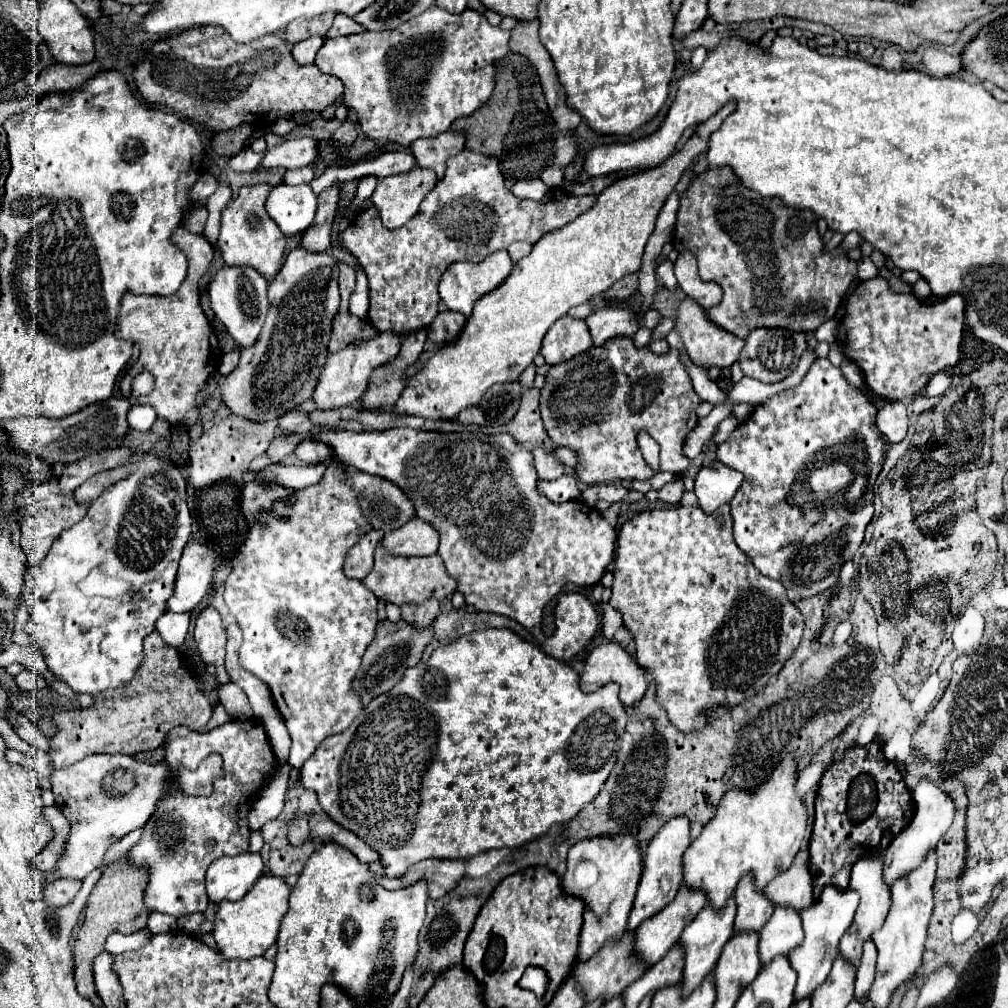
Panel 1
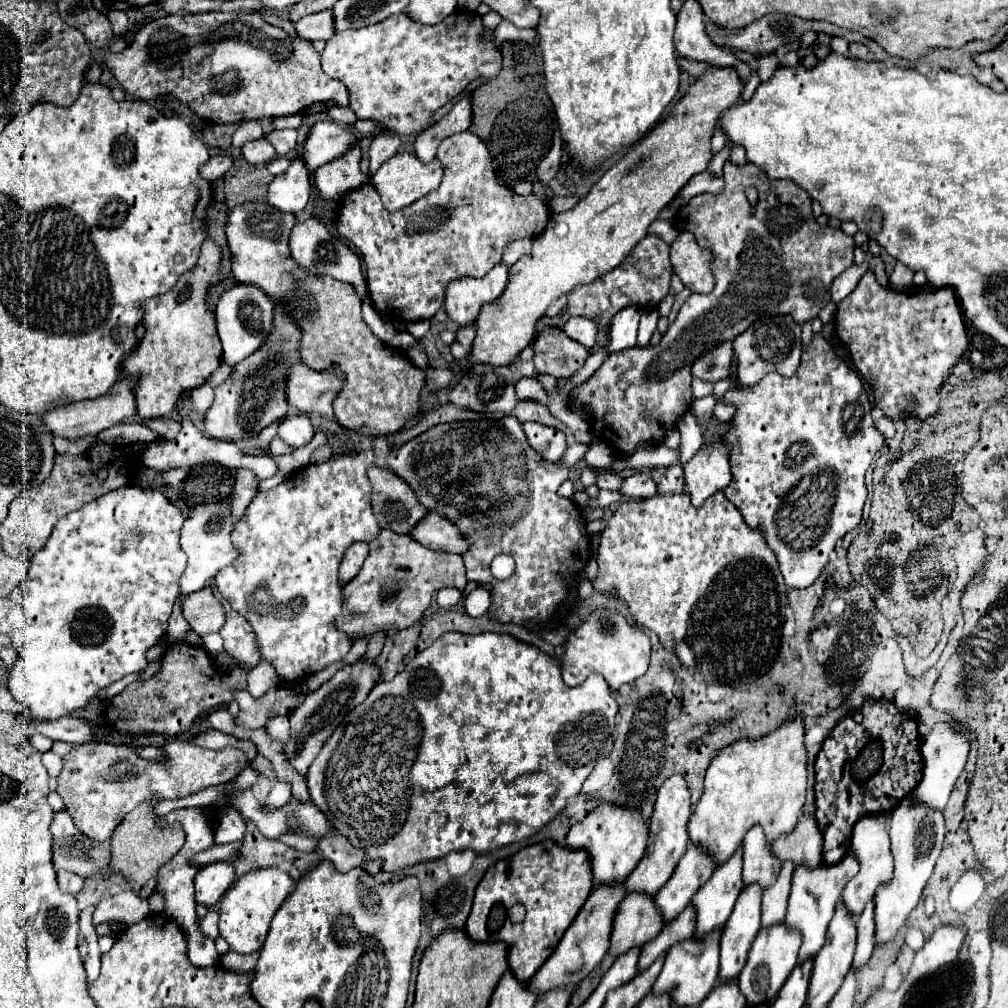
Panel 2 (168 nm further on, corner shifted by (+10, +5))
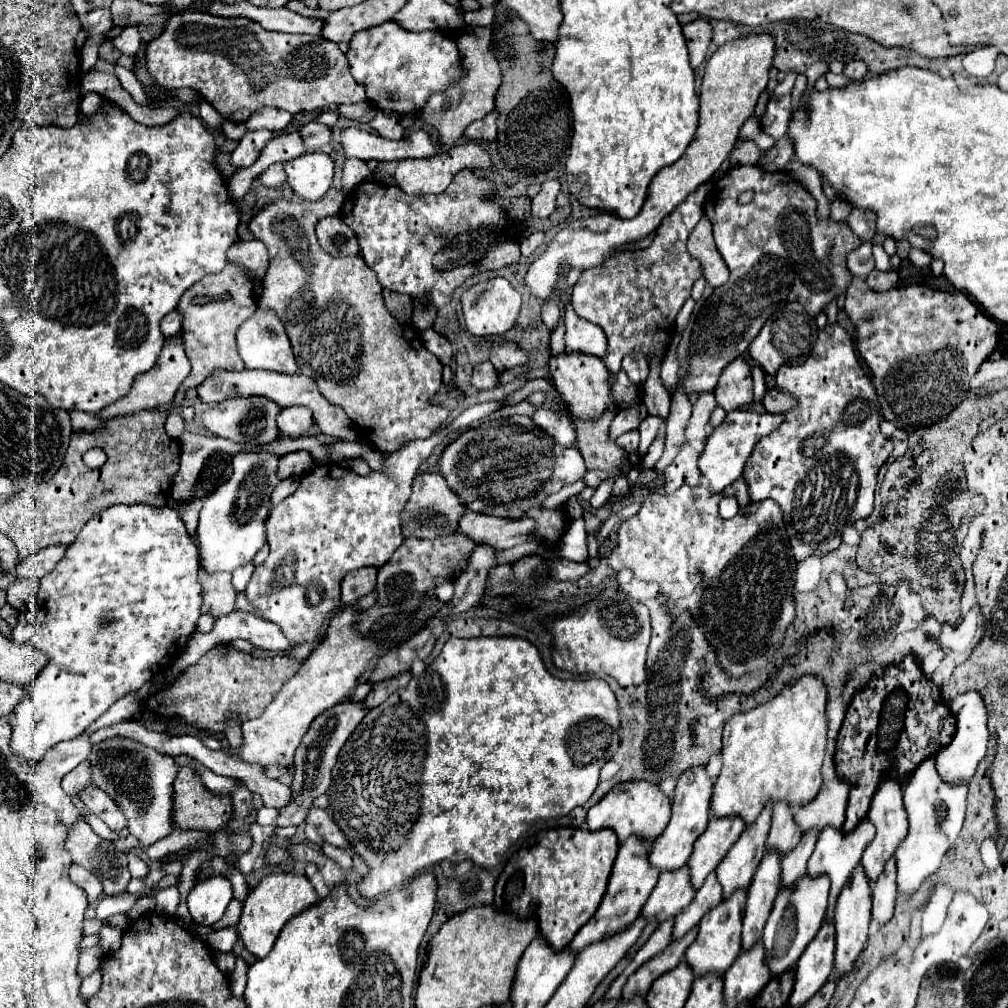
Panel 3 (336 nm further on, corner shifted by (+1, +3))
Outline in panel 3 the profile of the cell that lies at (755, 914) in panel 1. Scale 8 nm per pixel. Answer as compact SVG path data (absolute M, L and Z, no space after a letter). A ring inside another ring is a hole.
M773 803L773 823L767 839L767 849L777 849L785 855L801 839L801 829L793 823L793 811L789 803Z

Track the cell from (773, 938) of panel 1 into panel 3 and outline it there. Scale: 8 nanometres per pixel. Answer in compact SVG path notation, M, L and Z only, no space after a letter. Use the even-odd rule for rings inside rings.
M807 831L807 833L803 833L801 843L793 851L789 851L789 855L785 855L781 859L781 867L783 867L781 879L783 879L785 887L793 885L801 875L805 875L807 861L811 857L813 849L815 849L815 843L817 843L817 835L819 835L819 831Z

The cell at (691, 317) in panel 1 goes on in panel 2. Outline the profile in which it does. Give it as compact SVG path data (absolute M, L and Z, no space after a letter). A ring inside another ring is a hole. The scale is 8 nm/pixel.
M724 341L724 345L716 345L716 349L710 349L708 353L704 353L694 361L692 375L704 381L726 379L730 375L730 363L732 363L732 343Z

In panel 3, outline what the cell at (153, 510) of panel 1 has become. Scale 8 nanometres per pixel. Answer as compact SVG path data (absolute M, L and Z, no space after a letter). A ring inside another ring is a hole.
M113 505L105 511L101 511L99 517L91 519L79 533L79 537L69 545L65 557L57 563L57 567L45 575L41 579L41 591L39 597L45 603L47 609L47 619L41 627L41 635L39 637L31 637L31 645L37 647L39 651L43 651L49 657L49 663L45 665L45 669L39 673L39 677L33 681L33 685L27 689L27 695L23 697L23 701L15 707L15 715L9 717L9 723L13 727L13 735L11 735L11 751L17 757L17 761L21 763L29 763L29 767L33 767L33 763L41 763L41 757L47 755L49 749L53 749L53 745L61 743L61 741L69 741L75 739L77 735L81 735L101 713L105 713L117 699L137 691L145 681L149 681L151 677L155 677L157 673L165 671L183 651L185 651L185 643L187 639L195 633L197 627L197 619L201 615L201 583L197 579L199 573L199 555L197 549L193 547L191 537L187 535L185 523L181 521L179 513L173 507L151 507L151 505Z

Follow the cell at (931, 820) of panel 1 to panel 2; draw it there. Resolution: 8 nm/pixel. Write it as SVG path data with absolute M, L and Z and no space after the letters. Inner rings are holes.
M950 723L936 725L936 727L924 737L924 741L922 741L922 745L920 745L920 755L922 755L922 779L920 779L920 783L916 785L914 793L912 793L912 799L916 801L916 805L928 805L930 809L940 809L940 811L946 809L950 791L954 789L954 783L956 783L956 779L960 777L960 773L962 773L962 769L964 769L964 765L966 765L968 749L970 749L968 737L960 735L958 731L954 731L954 727L952 727Z

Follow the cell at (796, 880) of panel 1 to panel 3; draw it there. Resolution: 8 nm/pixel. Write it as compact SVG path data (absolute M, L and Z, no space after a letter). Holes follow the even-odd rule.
M833 777L817 793L817 799L813 799L813 803L805 803L805 807L793 807L793 815L803 831L811 827L823 829L825 825L841 829L841 825L845 823L847 801L849 801L849 783L845 783L845 779Z

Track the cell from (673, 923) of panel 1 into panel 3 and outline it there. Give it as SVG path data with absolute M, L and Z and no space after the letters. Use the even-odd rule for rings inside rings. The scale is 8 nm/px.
M737 817L729 819L709 819L709 825L705 833L695 841L695 849L689 859L691 867L691 881L699 889L707 875L717 869L721 859L727 855L729 847L737 841L741 831L745 829L745 823Z

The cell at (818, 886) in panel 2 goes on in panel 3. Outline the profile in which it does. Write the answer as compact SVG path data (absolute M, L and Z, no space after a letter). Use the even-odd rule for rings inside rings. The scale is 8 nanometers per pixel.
M865 817L851 833L845 833L845 831L837 831L835 827L825 827L825 831L819 833L819 839L817 839L817 845L815 845L815 851L809 859L809 867L807 867L807 873L811 877L817 877L817 875L829 875L831 879L831 893L829 893L829 911L827 911L827 921L833 921L833 909L835 909L835 901L837 901L837 895L841 893L841 889L845 887L845 883L849 881L853 869L857 863L861 863L861 857L863 857L863 851L867 847L867 843L873 839L873 833L875 833L875 827L873 823L869 823L869 819Z

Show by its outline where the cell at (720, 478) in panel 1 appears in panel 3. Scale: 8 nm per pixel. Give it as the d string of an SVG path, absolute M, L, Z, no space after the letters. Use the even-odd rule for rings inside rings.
M731 411L731 413L727 413L723 425L711 433L711 437L705 443L705 449L699 455L699 469L717 493L741 477L745 463L747 463L753 447L757 445L757 441L761 437L769 435L775 427L779 427L781 419L783 419L783 413L767 413L767 411L765 413L755 413L755 411Z

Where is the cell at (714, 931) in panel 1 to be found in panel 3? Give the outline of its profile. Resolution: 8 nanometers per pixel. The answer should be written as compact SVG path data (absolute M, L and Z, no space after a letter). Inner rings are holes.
M765 807L753 827L745 827L729 855L717 867L717 879L723 885L723 897L729 897L739 887L749 887L751 877L765 855L765 835L769 835L769 811Z

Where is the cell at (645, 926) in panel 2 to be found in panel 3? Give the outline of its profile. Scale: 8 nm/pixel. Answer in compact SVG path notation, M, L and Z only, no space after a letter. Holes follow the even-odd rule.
M689 863L681 871L665 871L659 875L659 881L643 905L641 913L647 921L663 923L669 917L679 915L695 897L695 887L689 883Z

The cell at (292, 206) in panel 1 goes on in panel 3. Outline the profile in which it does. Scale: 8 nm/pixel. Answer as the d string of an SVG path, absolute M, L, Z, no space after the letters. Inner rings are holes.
M323 151L305 153L285 163L283 169L287 173L289 187L307 201L321 199L331 187L333 173L335 173L333 159Z

